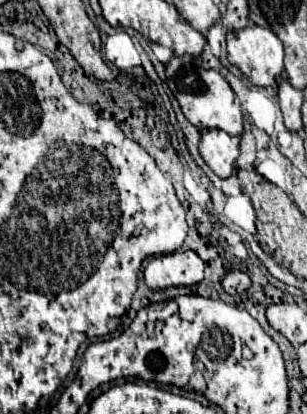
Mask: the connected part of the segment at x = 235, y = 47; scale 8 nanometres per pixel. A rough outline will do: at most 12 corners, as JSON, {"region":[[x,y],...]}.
{"region":[[257,25],[227,33],[229,63],[277,89],[283,43]]}

